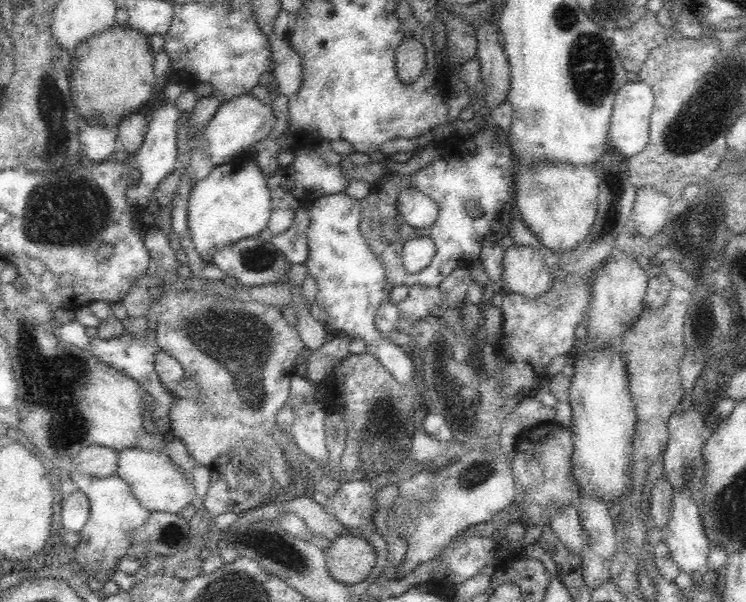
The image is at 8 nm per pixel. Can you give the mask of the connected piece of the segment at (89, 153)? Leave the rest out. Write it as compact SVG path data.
M83 124L79 143L85 162L104 162L120 155L117 135L117 127Z

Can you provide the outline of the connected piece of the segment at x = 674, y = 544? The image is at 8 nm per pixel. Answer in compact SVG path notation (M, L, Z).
M689 490L674 491L669 519L665 528L659 532L658 538L666 543L672 560L679 569L686 570L686 572L696 572L696 570L704 568L710 545L708 545L708 539L704 533L698 501L692 492Z

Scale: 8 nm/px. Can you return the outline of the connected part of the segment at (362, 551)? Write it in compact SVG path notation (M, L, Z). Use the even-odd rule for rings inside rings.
M353 532L342 534L330 542L323 555L329 575L349 586L369 577L376 562L373 544L365 535Z

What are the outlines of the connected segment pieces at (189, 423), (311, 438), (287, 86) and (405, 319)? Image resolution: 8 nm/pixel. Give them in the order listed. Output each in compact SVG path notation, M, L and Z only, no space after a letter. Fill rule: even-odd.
M140 279L134 281L130 290L126 293L126 296L121 300L128 317L138 317L147 315L153 311L156 313L157 318L157 329L155 334L157 336L158 348L164 349L164 351L170 353L174 358L180 361L182 368L184 369L184 375L188 377L194 377L198 381L198 387L202 391L202 396L198 396L198 400L188 400L187 398L180 398L174 402L174 406L170 408L168 412L168 418L170 419L171 432L173 435L180 439L187 448L187 454L194 460L197 464L202 464L203 466L209 467L214 463L220 456L226 455L226 452L232 451L238 443L243 440L252 439L256 445L264 447L264 454L267 456L267 462L269 462L269 468L271 469L271 475L275 481L276 489L281 490L290 486L290 474L289 468L287 466L287 461L284 459L284 454L281 448L271 439L271 430L276 427L276 416L278 411L282 406L286 406L289 398L289 382L292 376L296 374L296 358L301 354L302 348L305 348L303 340L297 331L297 328L290 324L284 319L282 313L277 308L273 306L268 306L267 304L262 304L261 302L244 302L243 300L230 300L229 298L224 298L223 296L211 296L210 294L202 294L202 296L192 296L185 290L164 290L157 299L152 299L148 295L148 281Z
M300 401L295 406L295 419L291 426L293 441L298 448L314 460L314 465L328 464L325 447L326 406L320 401Z
M272 33L268 36L273 55L274 92L280 92L287 97L294 94L302 86L302 64L300 56L290 45L289 35L276 35Z
M410 286L408 296L397 304L399 317L396 329L408 333L417 320L434 313L441 296L441 290L437 286Z

